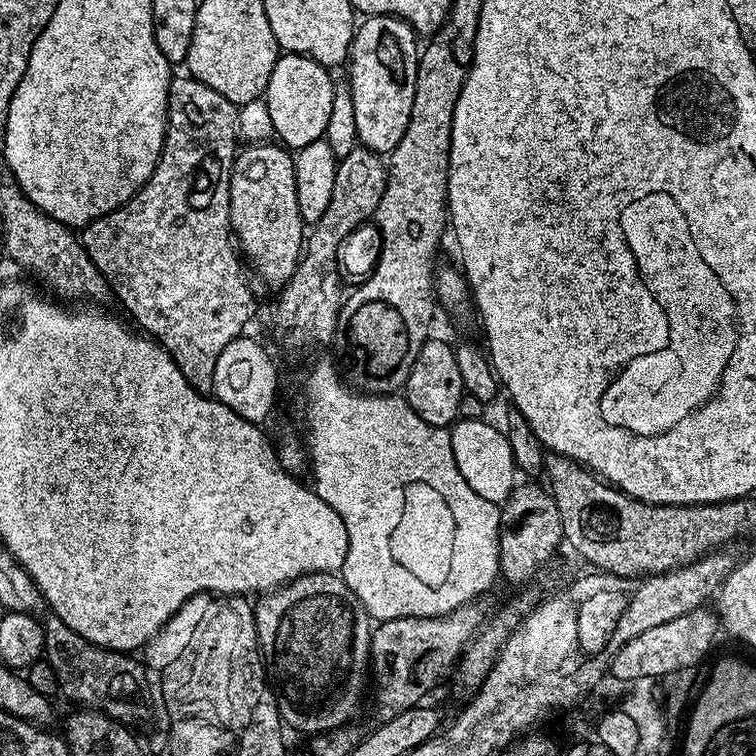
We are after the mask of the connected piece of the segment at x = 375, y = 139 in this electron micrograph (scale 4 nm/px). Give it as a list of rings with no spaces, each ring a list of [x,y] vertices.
[[[368,16],[361,19],[356,35],[352,38],[346,83],[350,90],[350,98],[354,102],[354,126],[358,126],[357,141],[372,152],[392,153],[394,146],[402,142],[402,134],[406,134],[406,126],[410,122],[410,110],[414,106],[414,82],[420,61],[416,40],[418,41],[418,33],[397,16]]]

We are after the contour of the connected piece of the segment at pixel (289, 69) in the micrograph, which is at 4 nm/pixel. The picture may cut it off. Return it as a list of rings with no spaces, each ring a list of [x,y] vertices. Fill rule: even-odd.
[[[284,52],[276,57],[276,65],[262,99],[269,107],[275,139],[284,148],[295,150],[324,139],[324,131],[330,122],[330,106],[334,106],[336,84],[332,75],[323,64],[293,52]]]

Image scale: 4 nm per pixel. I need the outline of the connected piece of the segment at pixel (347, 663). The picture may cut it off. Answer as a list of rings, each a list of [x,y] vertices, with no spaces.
[[[314,572],[310,576],[305,576],[299,580],[290,580],[287,584],[259,597],[260,601],[255,601],[254,611],[256,614],[256,633],[260,635],[260,647],[264,653],[267,671],[270,673],[271,683],[277,695],[276,704],[280,708],[280,718],[285,725],[297,728],[300,732],[315,734],[317,732],[329,732],[335,728],[343,728],[345,724],[353,723],[360,712],[360,695],[364,692],[364,679],[370,676],[370,661],[372,658],[372,630],[373,621],[370,619],[368,611],[362,606],[362,602],[346,586],[346,582],[336,574],[331,572]]]

